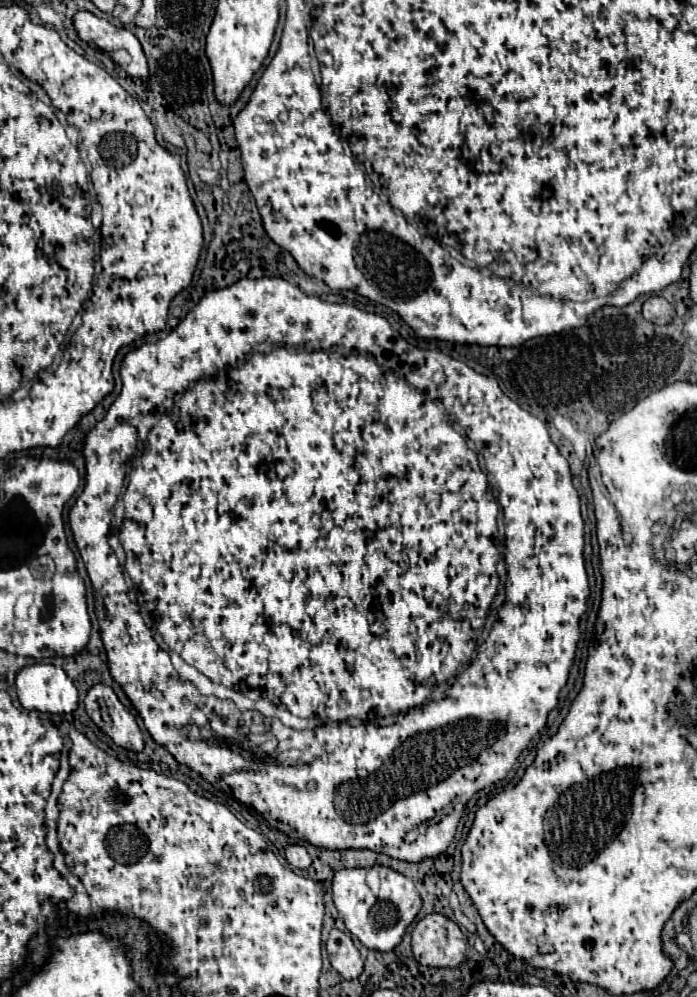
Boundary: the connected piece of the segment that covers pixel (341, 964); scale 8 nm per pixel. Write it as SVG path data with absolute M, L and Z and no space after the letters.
M338 929L330 931L330 937L326 941L326 951L332 967L344 977L344 979L356 979L362 973L362 959L360 951L352 943L350 935Z

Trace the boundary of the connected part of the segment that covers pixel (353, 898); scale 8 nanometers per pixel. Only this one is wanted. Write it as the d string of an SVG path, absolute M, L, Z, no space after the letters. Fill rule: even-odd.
M358 867L358 869L340 869L334 873L334 905L344 919L346 929L360 939L362 945L368 949L376 951L392 951L400 941L406 931L406 927L416 919L422 899L416 889L416 885L404 877L402 873L390 869L390 867L376 867L380 873L380 885L372 889L366 881L368 869Z

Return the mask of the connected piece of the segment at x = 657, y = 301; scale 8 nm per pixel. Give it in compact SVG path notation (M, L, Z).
M652 295L644 301L642 305L642 313L644 313L644 319L650 321L650 323L656 323L656 325L666 325L672 321L674 317L674 307L660 295Z

